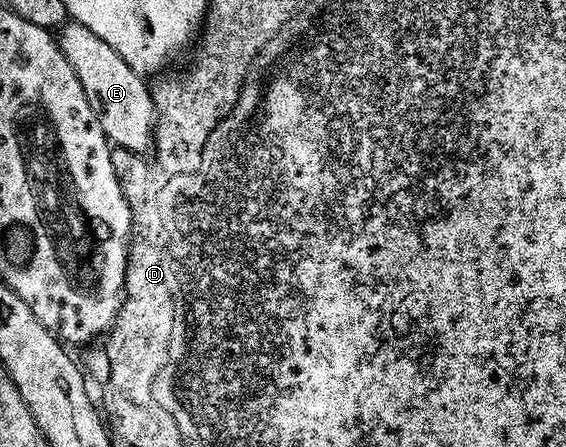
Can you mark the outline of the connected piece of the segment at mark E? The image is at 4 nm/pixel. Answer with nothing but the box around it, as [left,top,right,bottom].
[59,22,155,152]

